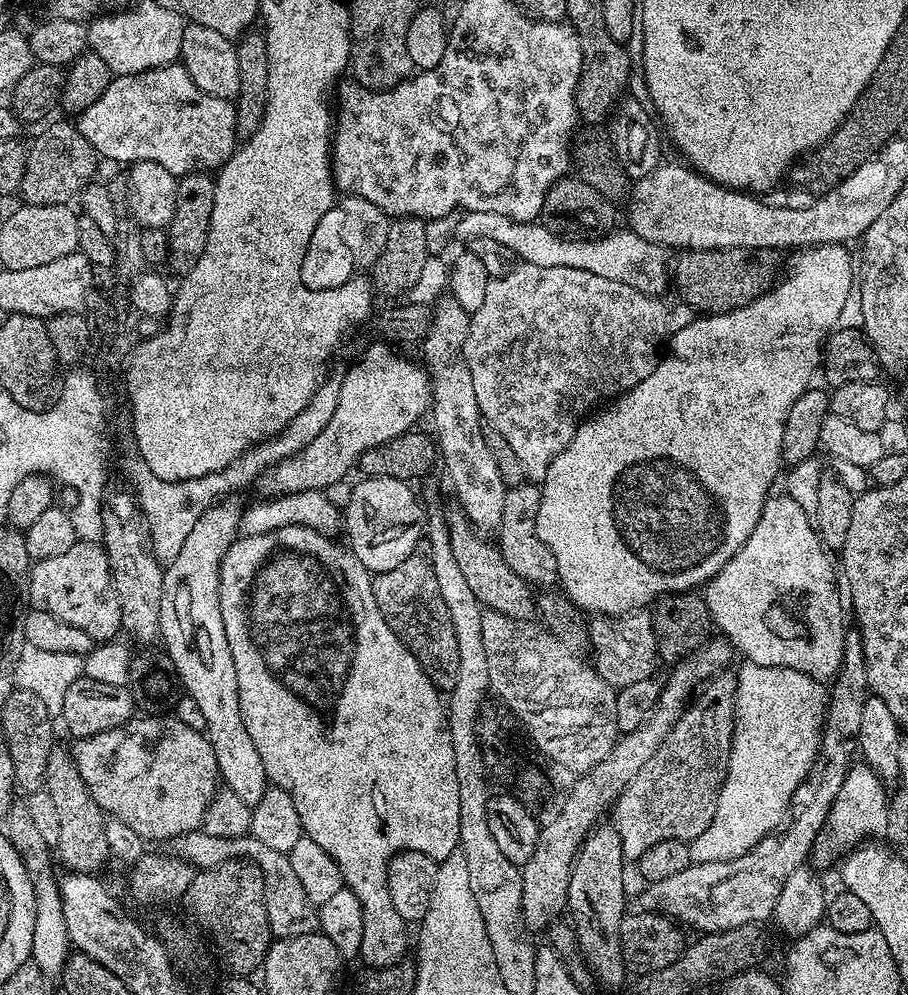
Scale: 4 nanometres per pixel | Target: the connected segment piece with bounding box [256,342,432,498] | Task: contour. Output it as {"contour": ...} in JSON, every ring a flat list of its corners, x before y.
{"contour":[[375,342,360,358,360,360,343,376,342,389,339,390,337,409,326,424,325,430,318,434,314,441,303,447,292,456,272,465,267,471,260,474,256,480,265,497,281,496,286,493,298,493,308,491,325,491,325,489,345,479,360,461,361,454,366,450,377,448,383,442,388,442,394,437,401,436,404,432,411,431,423,415,427,415,431,407,432,388,429,386,428,373,421,365,416,365,396,353,391,345,383,342]]}

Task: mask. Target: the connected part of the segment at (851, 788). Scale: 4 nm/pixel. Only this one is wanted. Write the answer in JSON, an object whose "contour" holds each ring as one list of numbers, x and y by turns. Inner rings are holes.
{"contour":[[856,762,848,769,844,775,842,790,838,790,838,798,834,798,834,806,830,806,828,823,816,835,812,847,810,860,817,869,824,868,831,862,832,852,844,854,869,838,880,838,888,824,888,792,884,788,887,788,885,781,876,775,869,764]]}

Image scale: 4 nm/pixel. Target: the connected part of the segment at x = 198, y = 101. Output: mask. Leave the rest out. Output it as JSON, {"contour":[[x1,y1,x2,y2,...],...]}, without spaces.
{"contour":[[179,62,138,74,113,75,102,98,79,113,75,125,82,138,86,138,86,142,90,142,90,146,94,146,103,159,105,156,108,160,117,160,123,166,137,164,140,160,158,162,158,166,166,166,166,170,177,178,189,176,192,172,211,173,220,169,228,161,238,140,235,103,206,94,206,90,198,90,198,86,194,86,194,78,190,78,184,65]]}

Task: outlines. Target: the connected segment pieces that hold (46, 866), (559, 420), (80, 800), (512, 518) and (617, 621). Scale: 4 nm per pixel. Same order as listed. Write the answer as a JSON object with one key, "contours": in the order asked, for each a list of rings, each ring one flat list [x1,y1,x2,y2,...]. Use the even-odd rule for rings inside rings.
{"contours":[[[27,814,15,816,13,815,7,821,9,824,6,835,12,841,12,845,15,846,20,857,23,858,24,864,28,867,31,875,32,884,36,887,36,921,34,922,34,946,32,947,31,963,36,964,38,970,42,970,44,976,49,978,59,977,68,962,70,941,66,930,66,922,64,921,64,911,62,910,64,899,60,897,60,886,57,877,52,877,52,860,54,864,54,856,50,851,50,845,42,838,42,834,38,834,38,830,30,817]],[[523,262,515,266,517,268,509,267,503,274,489,279,486,286,486,299,482,301,482,306,476,312,471,313,468,322,464,357,466,366,470,366,470,374,474,381,474,395,478,397,478,410,485,425,500,434,511,450,514,450,514,455,520,461,525,477,529,481,543,482,546,478,546,470,550,470,550,462,554,462,554,458,558,458,558,454,566,450,568,443,575,438,577,428,593,409,605,402,615,401,617,396,624,395,634,386,638,386,638,382,654,374,654,370,661,362,666,333,669,331,668,312,659,304,661,301,657,297,647,296,645,292,625,284,616,285,610,282,610,278,590,274,590,270,578,270,566,266,534,266]],[[53,747,50,762,46,762,43,791,48,792,51,801,54,802,54,811,58,814,58,842,54,848,58,853,59,863,61,860,68,867,69,873,99,873,99,868,110,860,104,829,106,816,100,811,98,802,94,802,86,782,82,782,78,774,78,766,67,747]],[[523,482,507,489,504,494,502,506,502,522,498,529,498,547,506,566,518,574,536,590,548,590,558,581,558,562,554,554,538,538,536,519,538,518,538,506,540,505,540,490,535,483]],[[633,610,622,616,597,615,593,620,596,621,587,625,588,643,592,652,590,663,611,688,619,690,633,682,653,679,655,672,652,671,658,665,658,645,651,611]]]}

